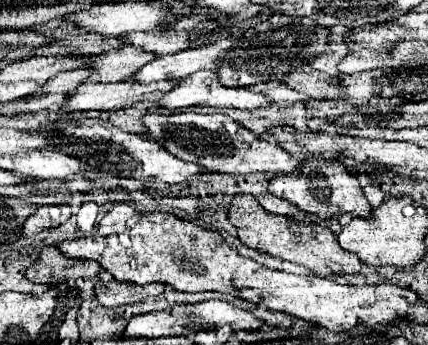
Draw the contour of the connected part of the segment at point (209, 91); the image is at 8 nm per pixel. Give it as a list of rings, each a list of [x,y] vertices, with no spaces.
[[[201,70],[179,82],[177,88],[167,92],[159,106],[165,108],[189,108],[189,106],[215,106],[215,108],[265,108],[273,102],[259,90],[253,88],[227,88],[219,82],[211,70]]]

